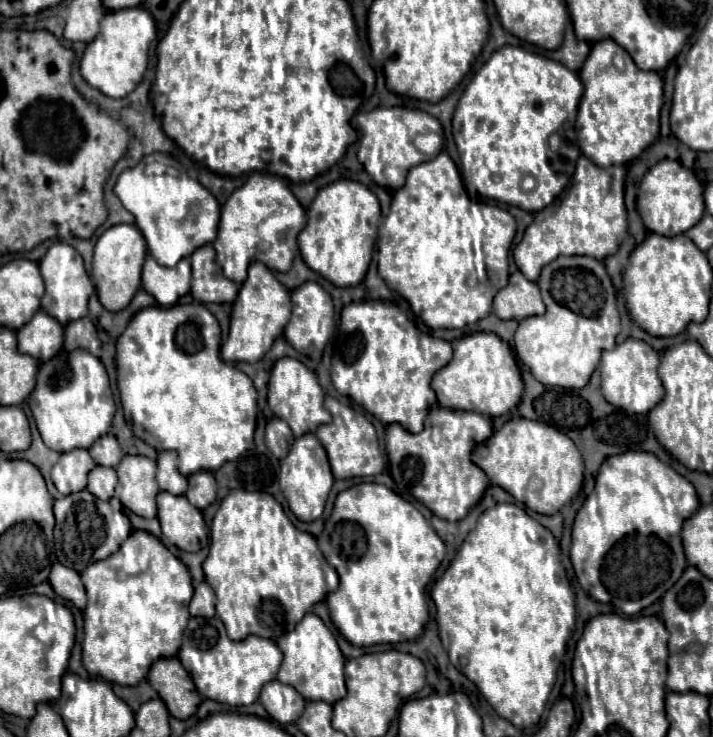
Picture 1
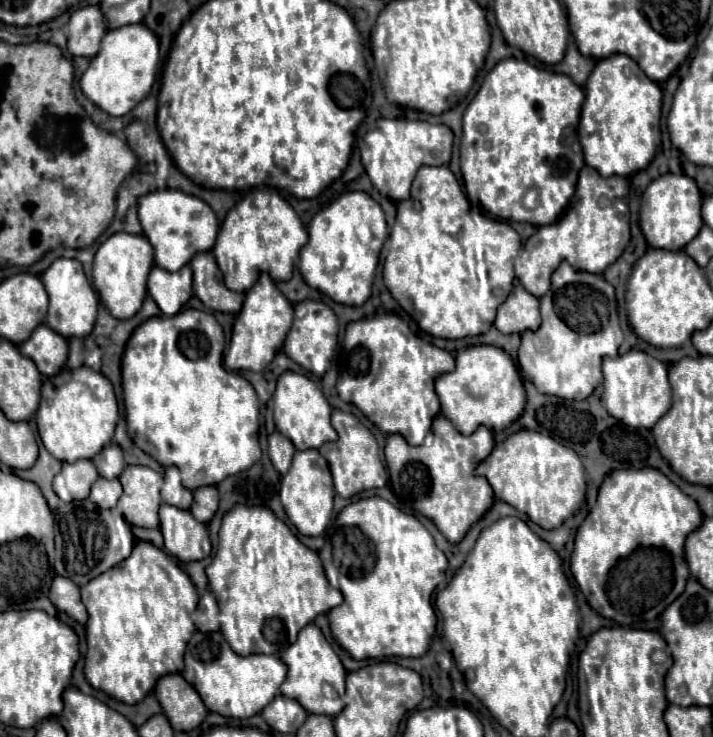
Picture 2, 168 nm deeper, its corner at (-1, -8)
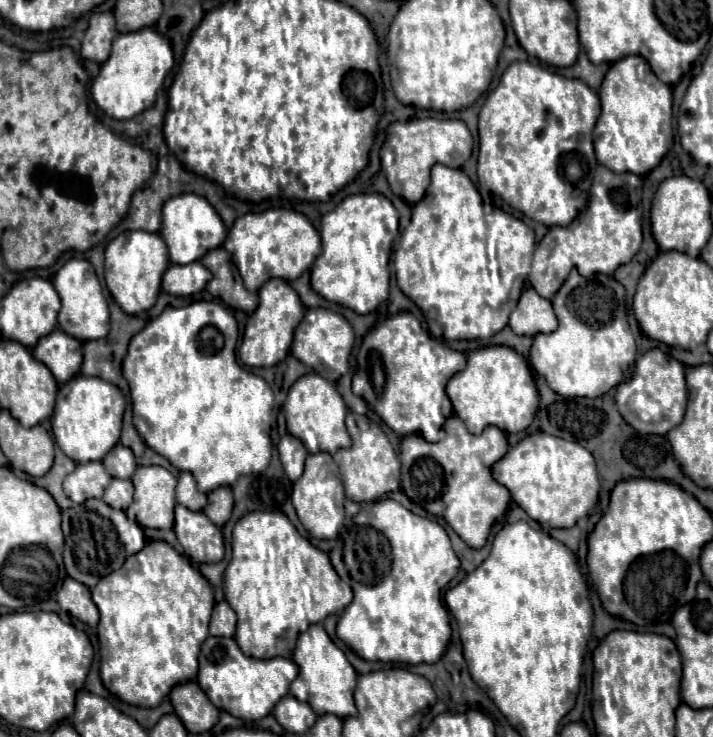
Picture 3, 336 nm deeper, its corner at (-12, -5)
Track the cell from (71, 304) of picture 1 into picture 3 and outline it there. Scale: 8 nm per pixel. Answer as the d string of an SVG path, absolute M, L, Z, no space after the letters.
M86 259L66 261L54 277L54 287L56 287L60 301L62 301L62 309L58 313L58 327L64 329L64 333L68 333L80 341L102 339L108 335L108 329L110 329L108 303L104 299L102 285L96 277L96 271Z

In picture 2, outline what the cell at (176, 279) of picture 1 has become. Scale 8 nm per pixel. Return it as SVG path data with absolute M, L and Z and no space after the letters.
M153 266L149 274L147 290L149 290L149 296L161 308L161 312L167 316L173 316L191 298L191 284L193 284L193 274L189 266L177 272L167 272L159 266Z

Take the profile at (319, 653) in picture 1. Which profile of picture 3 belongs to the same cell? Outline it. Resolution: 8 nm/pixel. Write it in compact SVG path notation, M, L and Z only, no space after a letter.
M320 623L310 625L308 631L300 635L300 641L296 643L292 659L300 669L298 677L290 685L290 693L296 699L308 701L308 705L312 705L312 709L318 715L326 715L326 713L332 713L338 717L356 715L354 687L356 687L358 675L354 667L348 663L346 655L334 645L334 641L328 637L326 629Z

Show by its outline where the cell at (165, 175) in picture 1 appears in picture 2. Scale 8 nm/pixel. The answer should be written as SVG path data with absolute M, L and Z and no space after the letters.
M155 190L139 198L139 220L147 240L155 250L155 264L169 272L177 272L185 266L197 252L207 252L213 248L219 222L215 212L203 200L189 196L181 190Z

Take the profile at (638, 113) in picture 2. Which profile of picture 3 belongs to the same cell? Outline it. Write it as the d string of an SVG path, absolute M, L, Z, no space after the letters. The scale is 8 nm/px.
M628 55L610 65L598 95L602 101L602 115L592 135L598 161L614 173L630 171L636 175L646 175L668 151L664 125L668 125L672 119L670 85L662 83L650 71L650 65L644 57Z

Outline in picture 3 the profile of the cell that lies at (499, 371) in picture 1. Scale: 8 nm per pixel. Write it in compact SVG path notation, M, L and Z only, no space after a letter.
M504 345L472 351L466 369L448 381L446 393L454 405L454 413L474 435L480 435L488 425L496 425L504 433L524 431L538 409L538 389L526 359Z

